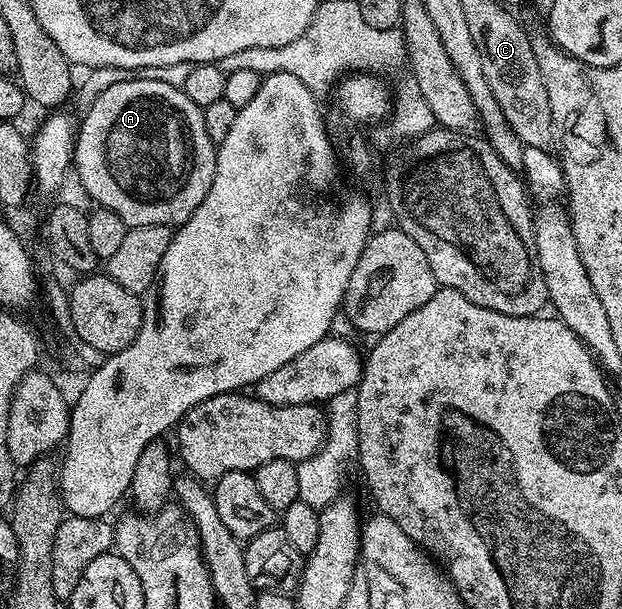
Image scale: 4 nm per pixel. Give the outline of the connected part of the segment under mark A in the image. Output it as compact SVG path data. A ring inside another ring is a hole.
M133 76L121 84L113 84L113 88L105 88L105 92L101 92L101 96L97 96L97 100L93 100L93 104L86 107L84 114L87 115L84 116L83 122L81 118L78 123L75 136L73 170L81 180L81 184L89 192L91 201L96 207L104 206L113 212L117 212L117 216L121 216L121 220L125 220L128 228L133 226L169 226L178 228L182 226L185 220L189 220L189 216L193 216L193 212L199 207L201 200L205 200L205 196L209 192L209 184L213 184L217 146L216 143L211 141L209 132L205 132L202 109L197 104L193 104L193 100L189 100L189 96L185 96L182 88L170 86L161 80L145 80L144 78Z

